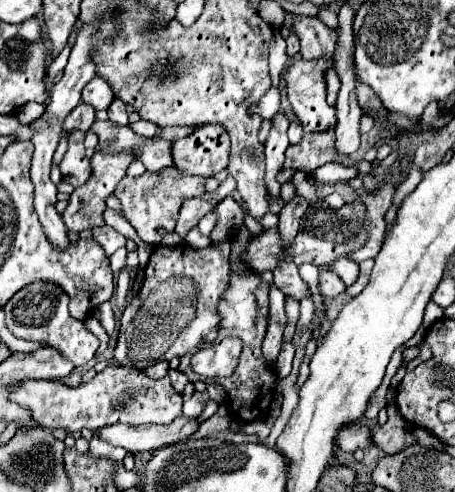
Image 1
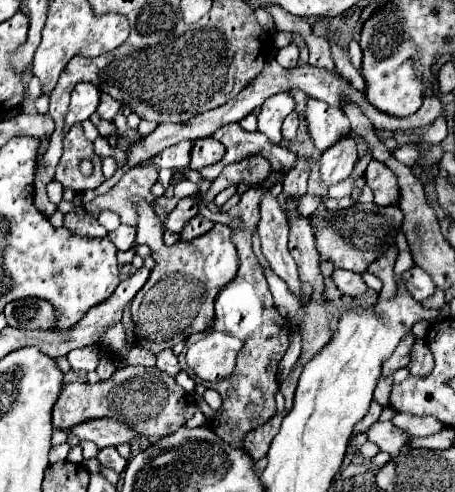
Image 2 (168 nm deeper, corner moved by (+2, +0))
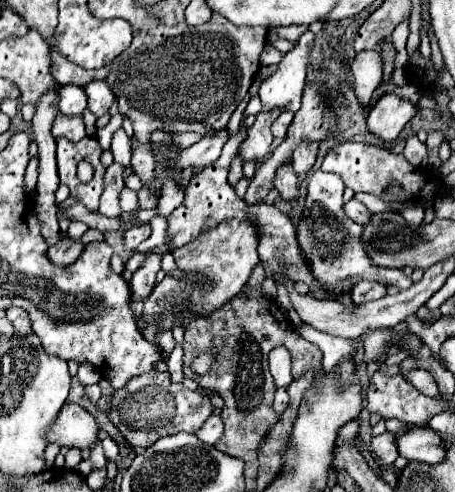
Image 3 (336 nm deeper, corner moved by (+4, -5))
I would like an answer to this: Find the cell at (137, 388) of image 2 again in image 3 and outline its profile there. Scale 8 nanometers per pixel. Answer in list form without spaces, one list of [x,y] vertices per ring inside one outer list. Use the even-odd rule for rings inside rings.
[[[149,371],[147,375],[137,375],[135,379],[129,379],[127,387],[115,389],[109,401],[107,417],[111,423],[115,423],[115,427],[121,431],[121,435],[127,439],[131,447],[145,449],[151,447],[157,439],[165,435],[175,435],[181,429],[187,433],[195,433],[211,415],[213,405],[199,391],[189,391],[183,385],[179,385],[179,405],[175,399],[177,393],[169,373]]]

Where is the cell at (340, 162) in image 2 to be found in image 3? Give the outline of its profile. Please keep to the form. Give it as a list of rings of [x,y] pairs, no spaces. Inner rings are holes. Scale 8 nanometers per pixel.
[[[319,169],[309,179],[309,191],[297,227],[297,239],[313,275],[333,293],[349,291],[361,279],[379,281],[383,285],[395,285],[399,289],[411,287],[413,281],[407,275],[403,275],[401,269],[381,269],[371,265],[361,245],[363,227],[347,219],[343,213],[343,189],[343,179],[335,173],[325,173]]]

